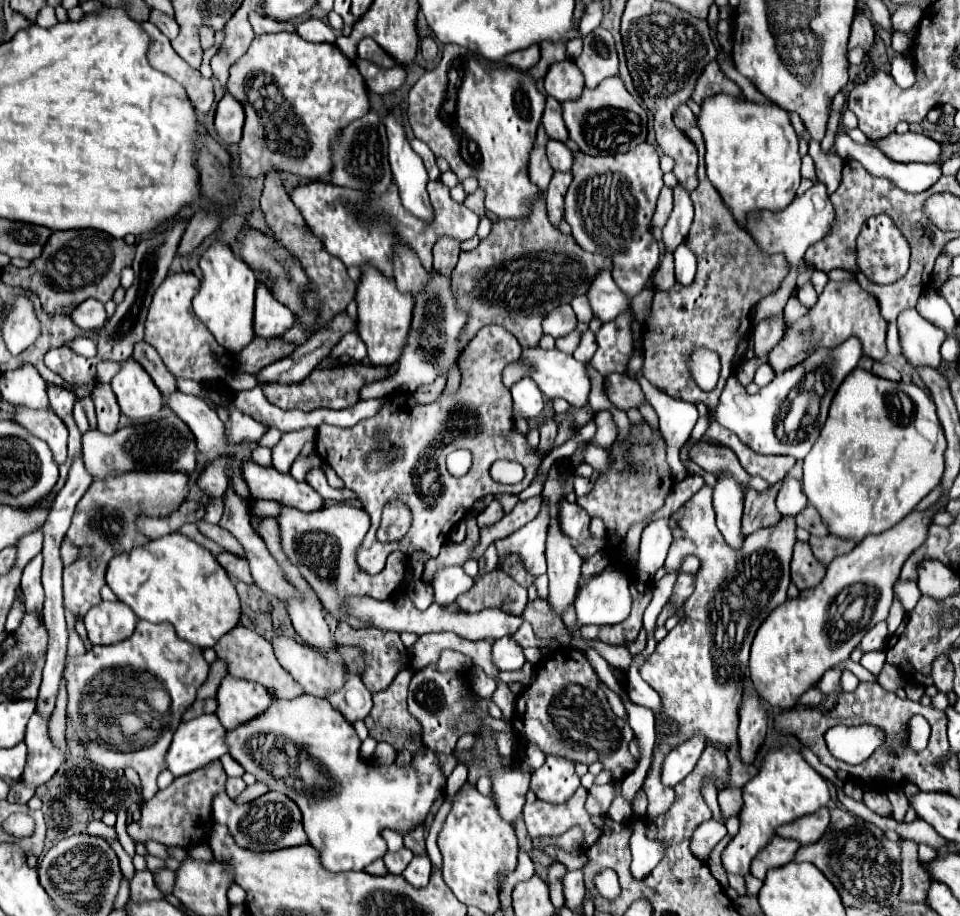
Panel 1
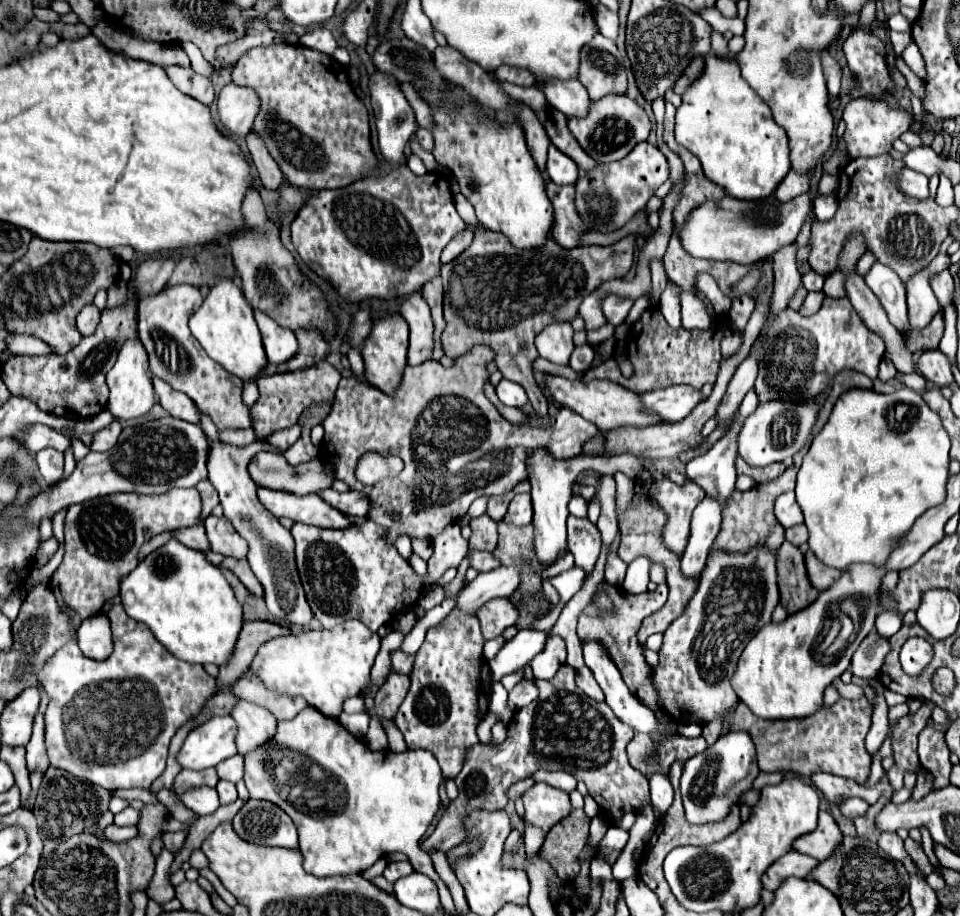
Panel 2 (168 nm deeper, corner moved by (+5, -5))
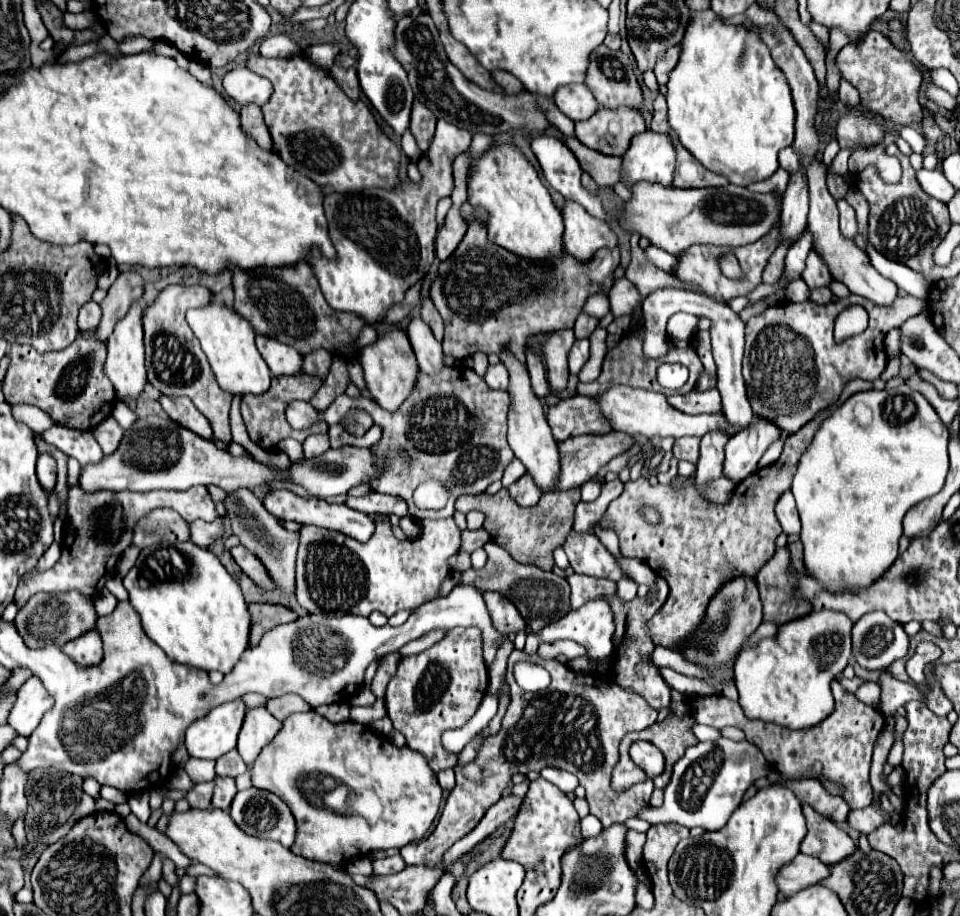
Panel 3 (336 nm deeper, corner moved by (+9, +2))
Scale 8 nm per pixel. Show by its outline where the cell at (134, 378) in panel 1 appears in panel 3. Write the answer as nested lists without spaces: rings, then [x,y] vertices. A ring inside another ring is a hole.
[[[134,303],[124,319],[120,319],[108,337],[108,357],[104,363],[104,373],[112,381],[116,389],[118,401],[132,401],[138,399],[144,391],[148,379],[146,379],[146,365],[144,365],[144,343],[142,343],[142,307]]]

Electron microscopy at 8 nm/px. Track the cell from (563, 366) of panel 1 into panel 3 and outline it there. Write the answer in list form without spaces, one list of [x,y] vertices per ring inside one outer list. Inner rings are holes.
[[[610,385],[604,393],[600,393],[596,397],[598,405],[600,405],[600,413],[604,415],[604,419],[608,419],[608,423],[612,425],[614,431],[624,431],[630,435],[644,435],[644,437],[684,437],[684,435],[696,435],[702,437],[708,431],[714,429],[722,429],[728,435],[734,435],[740,431],[740,427],[732,427],[726,417],[718,417],[718,415],[686,415],[676,411],[672,405],[668,405],[666,395],[656,393],[656,391],[648,391],[648,389],[634,389],[634,387],[624,387],[624,385]]]

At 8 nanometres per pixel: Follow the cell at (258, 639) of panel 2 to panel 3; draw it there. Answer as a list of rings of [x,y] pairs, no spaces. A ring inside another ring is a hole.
[[[252,603],[252,605],[248,605],[248,611],[252,615],[252,627],[250,627],[250,643],[248,643],[248,647],[254,647],[268,629],[298,619],[290,609],[286,609],[282,605]]]

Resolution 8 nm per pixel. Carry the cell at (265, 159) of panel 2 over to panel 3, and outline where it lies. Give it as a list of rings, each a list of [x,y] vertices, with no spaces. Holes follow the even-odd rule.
[[[250,105],[250,115],[240,115],[240,121],[242,121],[242,131],[248,137],[252,137],[260,145],[260,149],[272,151],[272,139],[258,105]]]

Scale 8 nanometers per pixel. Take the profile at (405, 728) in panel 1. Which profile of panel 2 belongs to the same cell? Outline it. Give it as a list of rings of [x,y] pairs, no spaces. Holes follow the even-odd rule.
[[[390,672],[384,686],[376,694],[376,702],[374,702],[374,708],[376,708],[376,714],[380,720],[382,718],[394,720],[394,714],[398,712],[398,706],[402,704],[408,688],[410,688],[408,676],[400,674],[400,672]]]

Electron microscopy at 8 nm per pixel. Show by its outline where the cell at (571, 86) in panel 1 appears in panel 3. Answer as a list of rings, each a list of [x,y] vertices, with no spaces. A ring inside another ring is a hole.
[[[564,85],[564,87],[556,89],[554,103],[572,121],[588,119],[598,109],[596,99],[592,97],[592,93],[586,85]]]

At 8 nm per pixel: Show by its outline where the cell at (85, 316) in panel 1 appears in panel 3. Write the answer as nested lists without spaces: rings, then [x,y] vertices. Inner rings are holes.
[[[88,301],[86,305],[82,305],[82,309],[78,313],[78,327],[80,327],[80,331],[96,329],[98,323],[100,323],[100,317],[102,317],[102,309],[100,309],[98,303]]]

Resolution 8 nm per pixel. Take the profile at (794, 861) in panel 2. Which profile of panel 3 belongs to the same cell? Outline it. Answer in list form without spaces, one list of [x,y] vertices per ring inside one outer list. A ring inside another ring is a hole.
[[[798,853],[792,863],[780,867],[780,871],[776,873],[776,885],[780,893],[792,895],[808,885],[822,881],[824,877],[828,877],[828,871],[828,865],[820,863],[816,857]]]

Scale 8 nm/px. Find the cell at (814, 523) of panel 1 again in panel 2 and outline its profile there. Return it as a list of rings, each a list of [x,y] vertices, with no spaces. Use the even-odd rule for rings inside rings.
[[[796,526],[796,528],[788,528],[786,530],[786,540],[794,546],[800,546],[808,540],[808,530],[804,526]]]

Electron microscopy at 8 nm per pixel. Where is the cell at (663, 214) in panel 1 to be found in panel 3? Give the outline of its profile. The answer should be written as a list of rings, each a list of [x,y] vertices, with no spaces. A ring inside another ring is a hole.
[[[468,215],[466,221],[468,221],[468,231],[464,239],[456,247],[456,251],[446,261],[440,263],[438,273],[430,287],[432,301],[440,311],[446,327],[444,341],[442,341],[444,355],[464,359],[480,351],[486,355],[496,353],[500,357],[500,353],[508,349],[522,365],[526,365],[526,347],[532,337],[540,333],[566,329],[566,327],[572,329],[578,313],[582,311],[586,297],[598,291],[608,293],[612,287],[612,271],[620,265],[618,249],[614,249],[614,253],[610,249],[600,249],[586,263],[578,261],[576,257],[570,257],[570,253],[566,251],[562,251],[560,255],[552,255],[544,261],[528,261],[528,259],[522,259],[520,255],[506,253],[508,249],[502,249],[500,245],[492,245],[492,241],[488,241],[486,227],[480,221],[476,221],[474,215]]]

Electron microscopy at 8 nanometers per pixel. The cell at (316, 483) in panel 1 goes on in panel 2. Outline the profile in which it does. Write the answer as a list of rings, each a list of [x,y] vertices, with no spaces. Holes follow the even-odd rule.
[[[330,488],[328,492],[320,492],[320,498],[326,500],[336,510],[344,512],[346,516],[368,518],[368,514],[372,510],[372,504],[370,504],[370,500],[368,500],[368,496],[364,492],[346,492],[346,494],[340,494],[340,492]]]

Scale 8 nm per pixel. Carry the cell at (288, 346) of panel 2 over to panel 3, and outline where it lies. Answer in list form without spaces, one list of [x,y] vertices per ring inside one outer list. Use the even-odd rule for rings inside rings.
[[[256,335],[258,351],[268,363],[272,375],[296,375],[302,369],[302,355],[292,349],[292,345],[284,345],[280,341],[272,341],[272,337]]]

